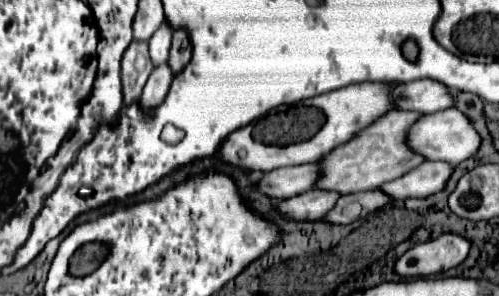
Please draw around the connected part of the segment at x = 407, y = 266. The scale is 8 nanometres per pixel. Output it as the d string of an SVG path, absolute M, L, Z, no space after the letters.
M441 234L435 240L417 244L407 250L395 262L395 272L403 278L433 276L459 266L467 258L469 248L471 244L463 236Z

